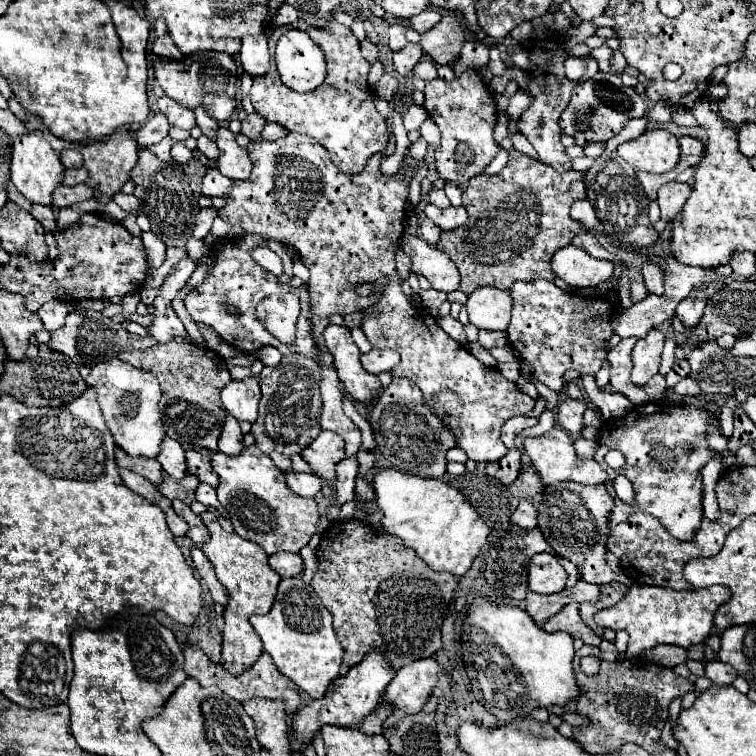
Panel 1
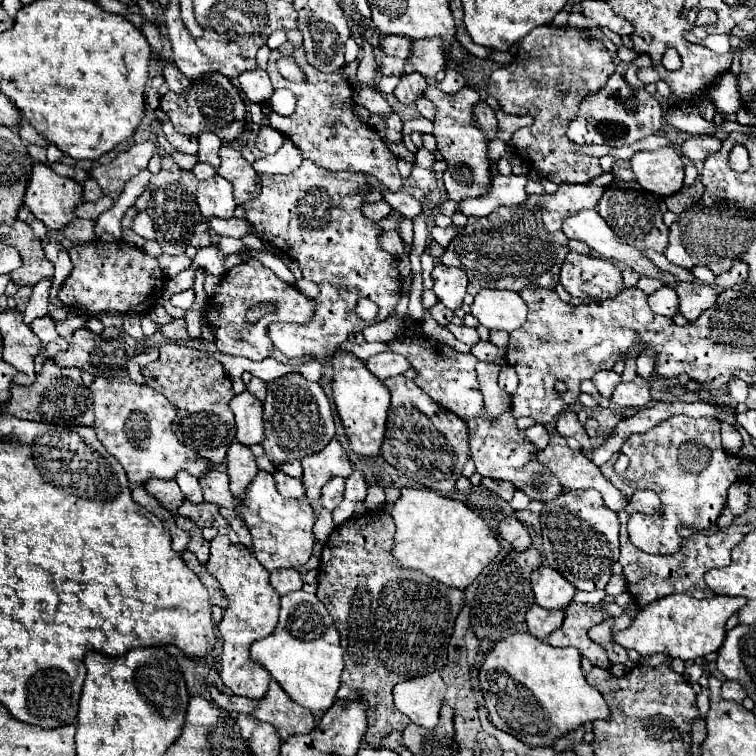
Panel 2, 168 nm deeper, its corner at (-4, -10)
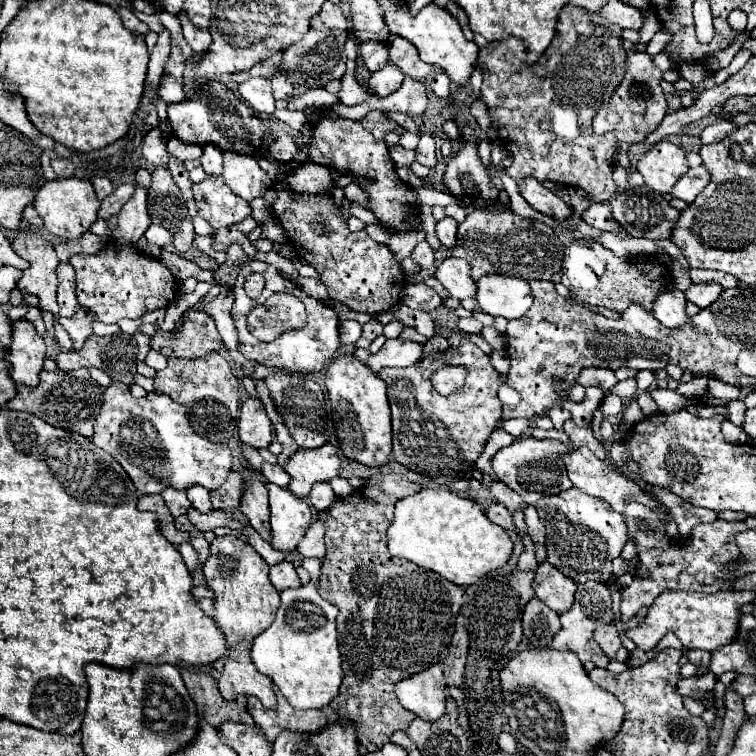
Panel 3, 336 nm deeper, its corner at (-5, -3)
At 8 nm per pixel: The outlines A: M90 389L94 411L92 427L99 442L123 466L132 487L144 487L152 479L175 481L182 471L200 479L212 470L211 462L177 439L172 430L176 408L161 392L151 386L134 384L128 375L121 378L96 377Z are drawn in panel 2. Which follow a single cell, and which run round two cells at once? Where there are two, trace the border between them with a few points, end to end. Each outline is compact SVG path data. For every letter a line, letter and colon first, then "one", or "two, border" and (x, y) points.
A: one

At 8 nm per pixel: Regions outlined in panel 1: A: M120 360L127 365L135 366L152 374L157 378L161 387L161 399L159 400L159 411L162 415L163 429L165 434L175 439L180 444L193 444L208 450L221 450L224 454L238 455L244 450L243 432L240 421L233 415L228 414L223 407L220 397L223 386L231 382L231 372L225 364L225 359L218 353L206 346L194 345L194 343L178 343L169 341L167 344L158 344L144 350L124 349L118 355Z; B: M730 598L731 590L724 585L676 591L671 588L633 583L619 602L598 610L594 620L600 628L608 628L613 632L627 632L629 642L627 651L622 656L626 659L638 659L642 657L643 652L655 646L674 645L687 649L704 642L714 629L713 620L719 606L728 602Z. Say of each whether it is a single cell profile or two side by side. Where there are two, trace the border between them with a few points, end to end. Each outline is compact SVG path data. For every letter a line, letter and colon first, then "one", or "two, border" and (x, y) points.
A: two, border (227, 412), (217, 439), (218, 448)
B: one

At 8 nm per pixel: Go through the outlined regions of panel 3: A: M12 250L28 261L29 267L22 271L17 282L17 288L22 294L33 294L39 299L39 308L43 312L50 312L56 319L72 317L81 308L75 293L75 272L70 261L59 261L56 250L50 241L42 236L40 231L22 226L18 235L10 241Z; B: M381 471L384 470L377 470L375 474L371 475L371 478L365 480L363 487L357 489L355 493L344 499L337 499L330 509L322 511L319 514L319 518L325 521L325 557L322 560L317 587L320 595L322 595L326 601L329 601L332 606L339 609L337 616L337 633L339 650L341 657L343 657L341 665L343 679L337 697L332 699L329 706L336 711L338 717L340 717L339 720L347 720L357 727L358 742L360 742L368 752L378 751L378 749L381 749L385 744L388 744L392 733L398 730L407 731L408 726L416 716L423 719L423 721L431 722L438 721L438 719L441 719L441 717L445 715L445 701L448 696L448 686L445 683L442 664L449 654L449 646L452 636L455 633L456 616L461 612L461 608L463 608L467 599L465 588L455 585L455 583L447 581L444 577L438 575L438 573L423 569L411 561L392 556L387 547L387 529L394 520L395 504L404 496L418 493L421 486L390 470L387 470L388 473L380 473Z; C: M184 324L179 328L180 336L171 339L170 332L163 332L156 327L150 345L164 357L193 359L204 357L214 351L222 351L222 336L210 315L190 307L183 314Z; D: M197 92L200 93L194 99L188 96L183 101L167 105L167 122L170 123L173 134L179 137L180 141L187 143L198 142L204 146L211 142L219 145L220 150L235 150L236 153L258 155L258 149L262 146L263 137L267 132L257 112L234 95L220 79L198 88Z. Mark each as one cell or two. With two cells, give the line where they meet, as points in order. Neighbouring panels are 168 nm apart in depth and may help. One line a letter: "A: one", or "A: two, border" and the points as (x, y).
A: two, border (59, 261), (55, 268), (57, 281), (56, 316)
B: two, border (441, 665), (432, 664), (405, 676), (394, 685), (397, 700), (417, 715)
C: one
D: one

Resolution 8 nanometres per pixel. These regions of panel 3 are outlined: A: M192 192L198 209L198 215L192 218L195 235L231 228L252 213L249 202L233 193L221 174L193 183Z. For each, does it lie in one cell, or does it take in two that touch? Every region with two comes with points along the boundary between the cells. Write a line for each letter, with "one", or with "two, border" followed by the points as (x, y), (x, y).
A: two, border (198, 214), (207, 221), (216, 230)

